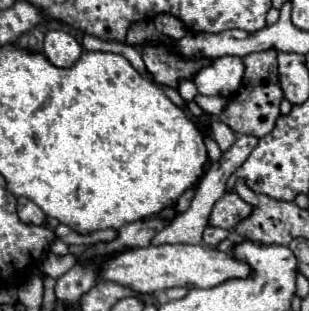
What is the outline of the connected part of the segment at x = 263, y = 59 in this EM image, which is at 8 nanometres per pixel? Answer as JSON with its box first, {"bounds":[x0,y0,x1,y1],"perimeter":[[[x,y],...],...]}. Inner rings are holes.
{"bounds":[220,48,284,138],"perimeter":[[[274,48],[252,52],[244,58],[246,64],[246,76],[242,80],[242,86],[236,90],[234,96],[230,96],[230,104],[220,114],[220,120],[228,124],[238,134],[254,134],[258,138],[272,132],[276,124],[276,116],[280,116],[280,102],[284,98],[284,92],[278,82],[278,52]]]}

